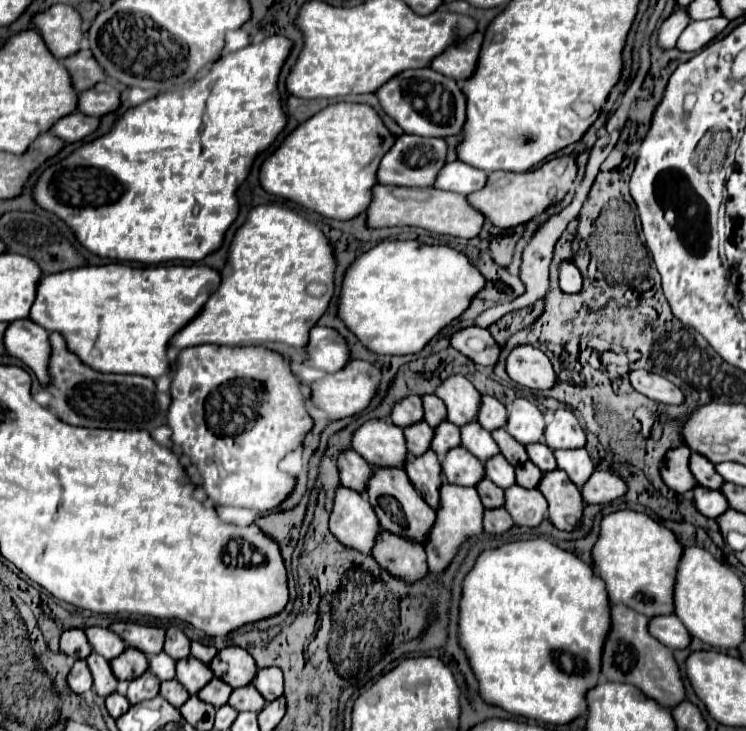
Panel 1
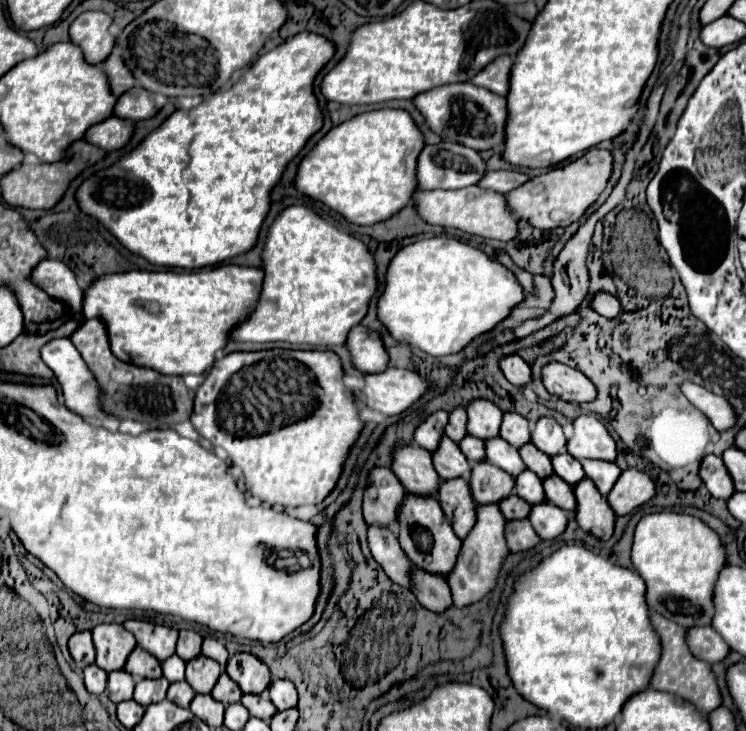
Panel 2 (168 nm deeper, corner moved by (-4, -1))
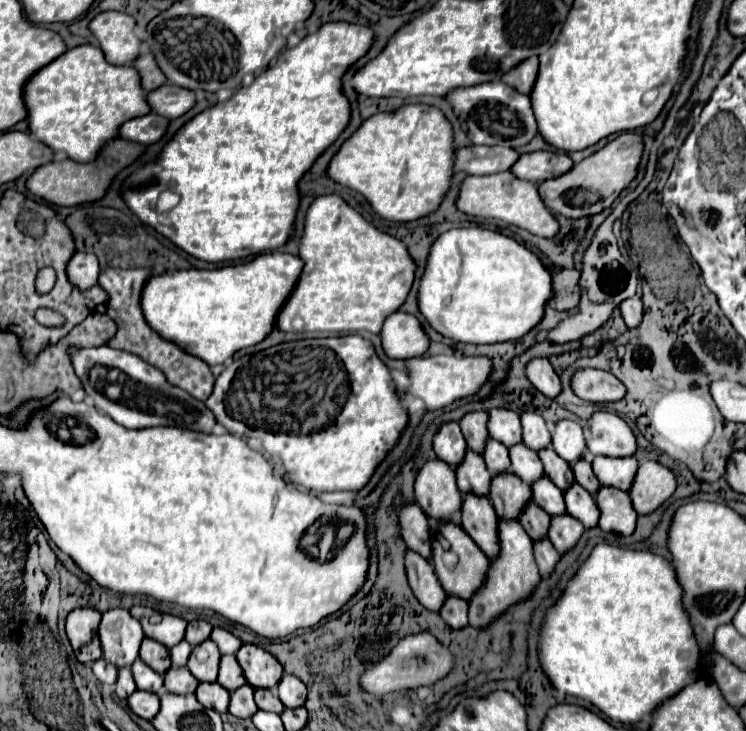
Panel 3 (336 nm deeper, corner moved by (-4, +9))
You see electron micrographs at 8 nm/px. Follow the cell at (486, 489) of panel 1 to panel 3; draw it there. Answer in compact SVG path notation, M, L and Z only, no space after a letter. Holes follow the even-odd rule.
M534 503L526 505L524 513L520 515L520 523L532 541L540 541L540 539L548 537L550 517L548 517L548 513L544 513L544 509L536 507Z

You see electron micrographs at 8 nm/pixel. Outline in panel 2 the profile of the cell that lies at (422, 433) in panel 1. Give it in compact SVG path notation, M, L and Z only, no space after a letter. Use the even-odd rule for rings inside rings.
M446 435L440 439L438 447L432 451L432 463L434 463L440 479L452 479L452 477L468 479L470 463L468 463L468 459L464 459L458 445L452 439L448 439Z

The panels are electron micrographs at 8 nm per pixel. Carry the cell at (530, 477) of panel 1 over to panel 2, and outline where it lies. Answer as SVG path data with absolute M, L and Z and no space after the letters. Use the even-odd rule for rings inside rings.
M548 475L542 479L542 487L544 487L544 493L546 497L556 503L558 507L566 509L566 511L572 511L572 503L576 503L572 499L572 487L568 483L564 483L558 475Z

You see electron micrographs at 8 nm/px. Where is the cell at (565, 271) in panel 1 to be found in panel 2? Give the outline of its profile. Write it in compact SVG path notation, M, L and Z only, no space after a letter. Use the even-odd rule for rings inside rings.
M596 291L596 293L588 299L588 305L590 305L596 313L600 313L600 315L604 315L604 317L616 317L618 311L620 311L618 299L616 299L612 293L608 293L608 291Z

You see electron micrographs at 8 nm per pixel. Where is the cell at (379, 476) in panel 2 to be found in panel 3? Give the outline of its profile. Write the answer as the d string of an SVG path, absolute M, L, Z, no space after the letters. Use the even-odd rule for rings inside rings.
M412 503L402 507L398 513L402 523L402 537L406 539L408 547L418 555L422 555L424 559L432 561L432 543L430 543L432 533L424 511L416 503Z

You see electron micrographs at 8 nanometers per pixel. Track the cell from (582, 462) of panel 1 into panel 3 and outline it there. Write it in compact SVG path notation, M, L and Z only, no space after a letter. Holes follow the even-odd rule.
M596 457L592 461L592 467L602 485L630 491L632 483L634 483L634 475L638 471L638 461L636 461L636 457L624 457L624 459Z

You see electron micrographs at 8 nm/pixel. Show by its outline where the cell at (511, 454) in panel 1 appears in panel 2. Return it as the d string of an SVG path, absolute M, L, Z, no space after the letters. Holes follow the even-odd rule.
M526 443L524 447L518 449L524 465L534 471L540 479L544 479L544 475L550 475L552 473L552 465L548 463L548 455L540 453L540 449L536 449L532 443Z

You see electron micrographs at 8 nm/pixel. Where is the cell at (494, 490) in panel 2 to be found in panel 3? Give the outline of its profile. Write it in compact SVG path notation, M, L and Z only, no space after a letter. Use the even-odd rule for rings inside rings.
M512 473L494 475L492 489L490 489L490 501L498 513L498 517L506 521L516 521L520 517L520 511L524 505L532 501L532 487L520 477Z

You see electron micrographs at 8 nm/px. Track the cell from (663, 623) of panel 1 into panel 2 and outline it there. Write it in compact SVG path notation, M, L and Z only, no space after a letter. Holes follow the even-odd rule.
M688 627L686 631L688 649L696 659L716 663L728 655L728 645L720 641L720 635L716 635L712 627Z

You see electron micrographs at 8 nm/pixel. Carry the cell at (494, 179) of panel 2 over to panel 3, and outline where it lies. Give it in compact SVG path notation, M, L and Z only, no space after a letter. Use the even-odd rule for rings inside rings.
M536 151L522 155L520 161L510 169L520 179L528 181L546 181L560 177L572 169L572 159L560 151Z

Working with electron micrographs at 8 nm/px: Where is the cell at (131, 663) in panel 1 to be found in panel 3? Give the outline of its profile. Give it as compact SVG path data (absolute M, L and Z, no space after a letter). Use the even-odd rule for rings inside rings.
M144 637L142 647L140 647L140 659L142 659L146 665L150 665L156 673L160 673L160 675L164 675L164 673L170 669L168 649L166 649L162 643L154 641L154 639Z

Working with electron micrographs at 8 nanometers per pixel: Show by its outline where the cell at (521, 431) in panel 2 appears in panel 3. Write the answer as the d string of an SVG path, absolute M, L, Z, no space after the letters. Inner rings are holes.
M522 413L522 429L524 429L524 445L534 449L534 451L542 451L552 443L552 435L544 423L544 419L536 413Z

